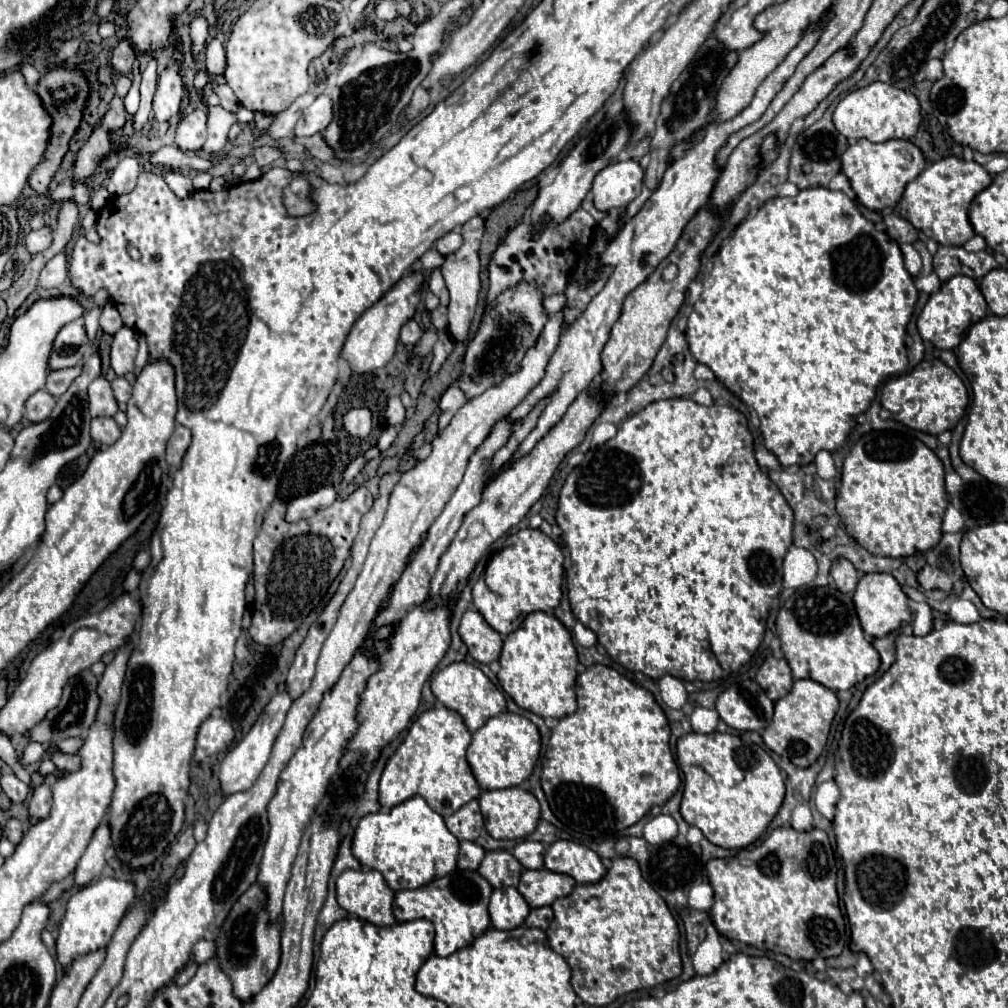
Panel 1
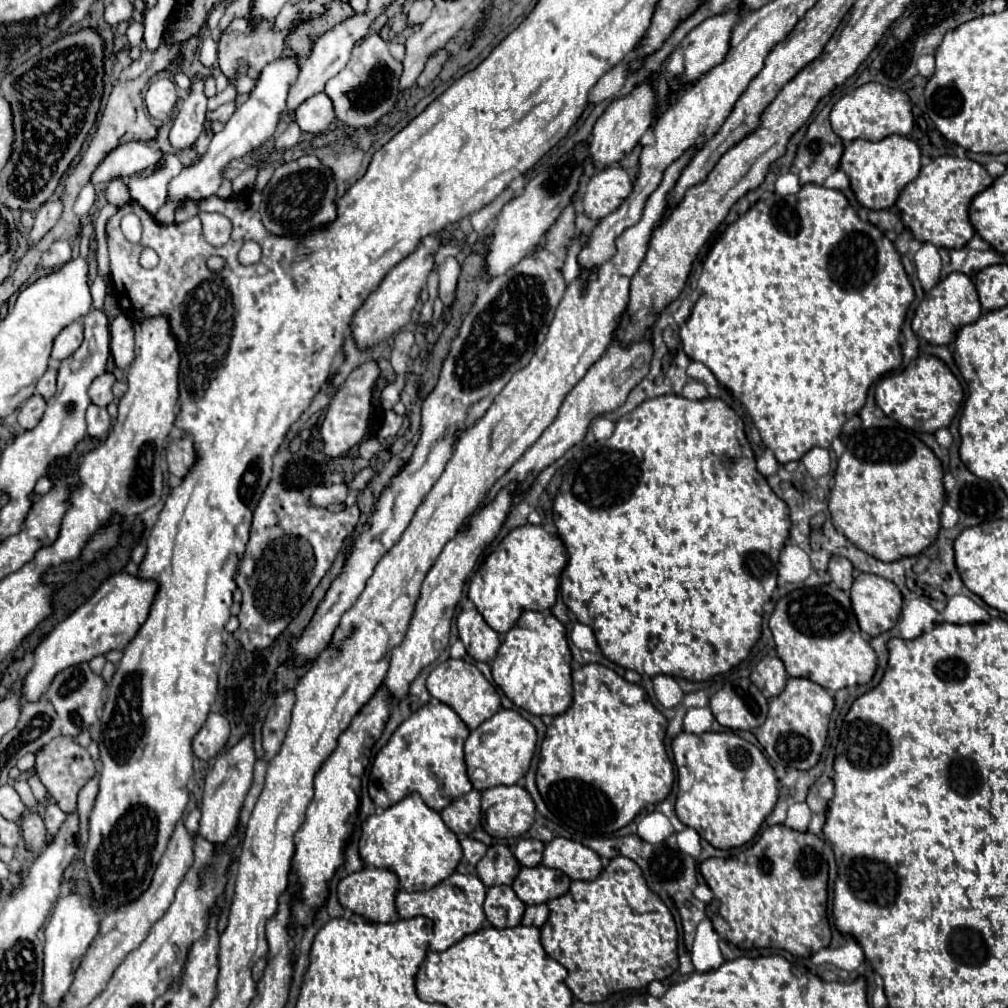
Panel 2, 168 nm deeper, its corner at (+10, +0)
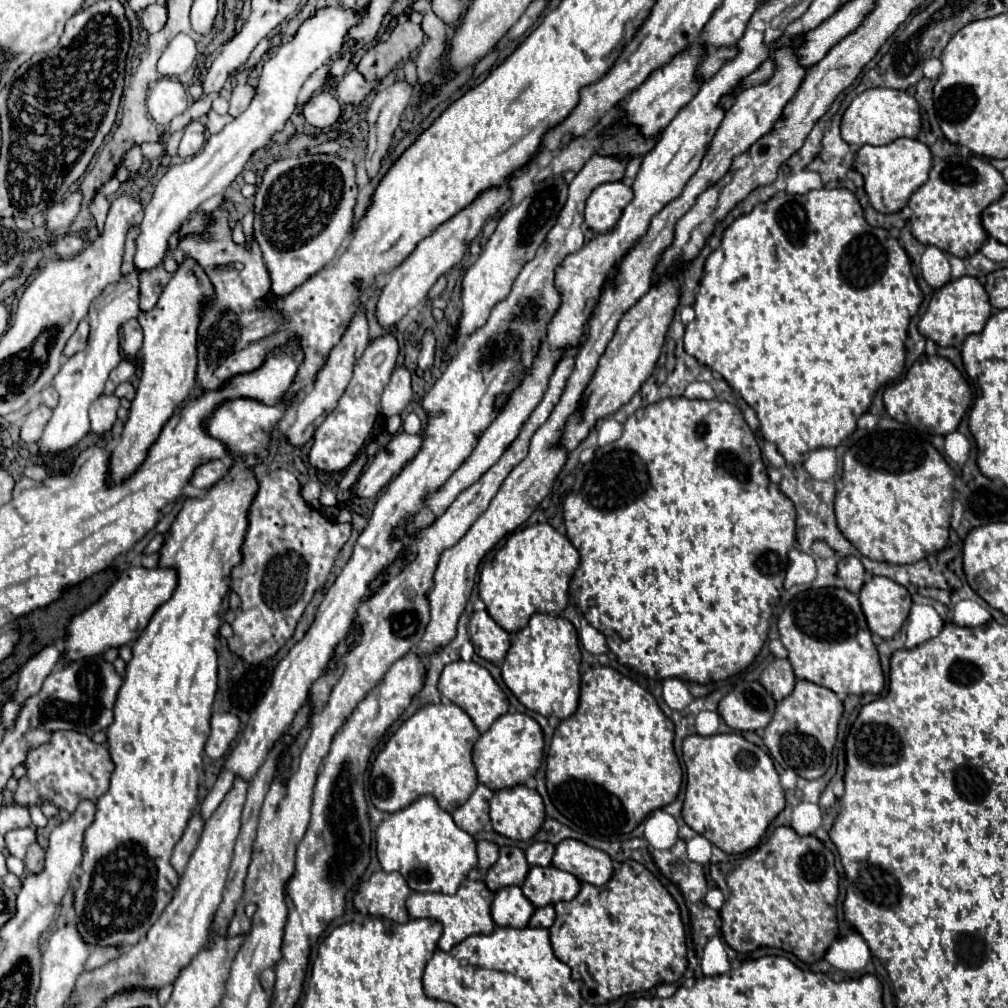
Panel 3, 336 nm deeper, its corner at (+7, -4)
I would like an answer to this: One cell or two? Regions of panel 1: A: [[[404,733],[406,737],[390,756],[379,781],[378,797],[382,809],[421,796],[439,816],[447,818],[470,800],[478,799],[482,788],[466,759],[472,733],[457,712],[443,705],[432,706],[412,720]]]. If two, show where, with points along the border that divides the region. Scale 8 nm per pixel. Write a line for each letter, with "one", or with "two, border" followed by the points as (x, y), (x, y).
A: one

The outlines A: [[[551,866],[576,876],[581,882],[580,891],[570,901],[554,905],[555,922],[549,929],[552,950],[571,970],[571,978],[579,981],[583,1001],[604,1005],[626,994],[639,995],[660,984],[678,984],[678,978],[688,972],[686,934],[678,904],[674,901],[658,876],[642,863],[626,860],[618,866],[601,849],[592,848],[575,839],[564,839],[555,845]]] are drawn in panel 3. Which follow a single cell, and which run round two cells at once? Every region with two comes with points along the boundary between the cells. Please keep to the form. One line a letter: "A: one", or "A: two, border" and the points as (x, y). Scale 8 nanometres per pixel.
A: two, border (616, 866), (607, 881), (602, 885), (598, 886), (587, 882), (581, 883)

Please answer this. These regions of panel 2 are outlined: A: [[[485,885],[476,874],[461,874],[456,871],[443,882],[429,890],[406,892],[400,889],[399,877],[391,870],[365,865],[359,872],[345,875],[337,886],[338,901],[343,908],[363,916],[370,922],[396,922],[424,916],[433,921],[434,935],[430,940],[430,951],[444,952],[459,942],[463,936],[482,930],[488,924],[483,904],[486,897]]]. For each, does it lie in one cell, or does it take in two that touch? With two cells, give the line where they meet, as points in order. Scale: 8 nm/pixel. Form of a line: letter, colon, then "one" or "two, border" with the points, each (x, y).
A: two, border (400, 889), (394, 898), (396, 912), (400, 918)

